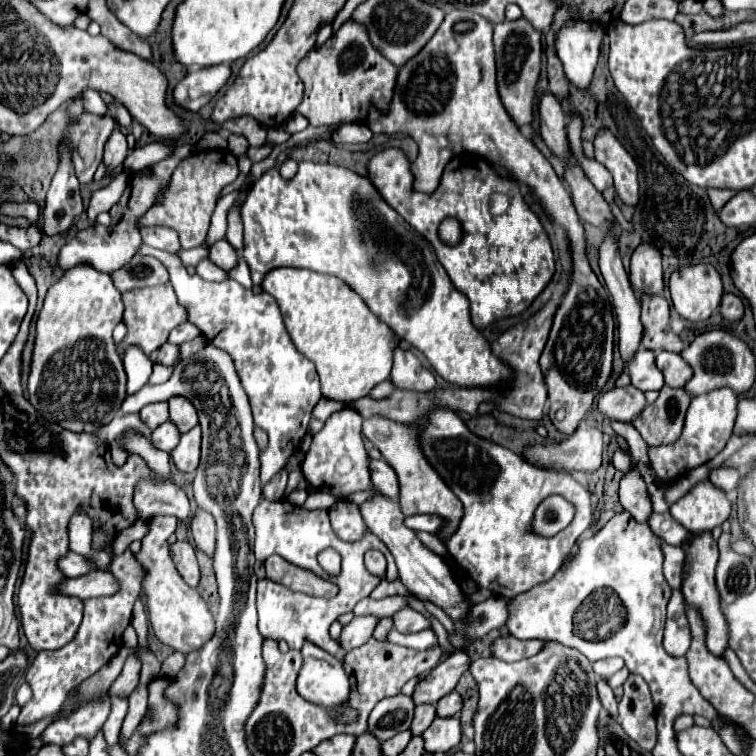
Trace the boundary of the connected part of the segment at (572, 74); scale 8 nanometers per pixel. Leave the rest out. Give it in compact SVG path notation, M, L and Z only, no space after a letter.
M570 23L558 33L556 51L564 65L564 73L580 91L588 91L592 83L602 39L604 27L598 23Z

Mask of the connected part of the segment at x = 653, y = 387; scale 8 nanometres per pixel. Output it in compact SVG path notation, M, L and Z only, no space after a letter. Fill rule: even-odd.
M640 351L626 363L630 383L640 389L640 391L658 391L664 385L662 373L658 371L654 363L654 353L652 351Z

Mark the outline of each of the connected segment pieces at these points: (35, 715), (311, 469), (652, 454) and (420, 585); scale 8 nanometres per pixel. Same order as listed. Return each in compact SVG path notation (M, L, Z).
M127 548L123 555L113 559L109 572L114 573L118 577L118 581L122 583L118 595L86 599L84 601L84 619L78 627L78 633L74 635L74 639L56 651L40 651L36 655L36 659L32 661L28 673L26 673L26 681L32 689L34 697L28 705L22 707L18 725L26 727L40 719L54 715L66 701L68 691L82 683L82 675L94 675L102 665L106 665L112 659L116 637L122 637L124 629L130 625L132 605L134 605L134 599L142 591L142 575L146 575L146 571L135 559L134 553Z
M342 409L334 413L324 429L314 435L314 441L304 457L304 477L316 489L346 499L352 493L368 491L372 487L368 473L368 453L362 443L362 421L364 417L354 409Z
M710 391L706 395L698 395L692 399L688 407L688 415L684 421L682 435L670 443L670 445L658 445L658 447L648 447L648 459L650 467L656 471L658 479L668 483L684 475L684 471L692 471L704 463L708 463L712 457L716 457L728 443L736 419L736 403L738 395L734 391Z
M376 495L374 499L366 501L362 507L362 517L366 521L366 527L378 535L386 547L390 549L390 553L394 555L396 559L396 565L398 565L398 573L400 573L400 581L418 597L418 599L428 599L432 601L434 605L438 605L440 609L444 609L450 619L466 619L468 617L468 611L472 607L472 603L462 595L460 587L456 585L454 577L452 577L452 571L448 569L448 565L444 563L444 559L436 553L432 553L430 549L426 549L418 537L404 525L404 515L398 507L398 501L396 499L390 499L390 497L384 497L384 495Z

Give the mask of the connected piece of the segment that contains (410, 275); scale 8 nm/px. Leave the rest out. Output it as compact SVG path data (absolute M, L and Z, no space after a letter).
M298 161L298 173L292 179L284 179L278 169L264 173L248 191L240 205L244 225L244 249L242 257L250 267L250 275L256 287L276 267L304 267L318 273L336 275L346 281L370 307L370 311L382 319L400 339L420 349L434 371L452 385L464 387L498 387L512 377L498 357L494 357L490 343L478 333L470 319L470 303L450 281L444 267L438 263L430 243L418 235L368 183L366 177L352 173L350 169L336 165L314 165L312 161Z

